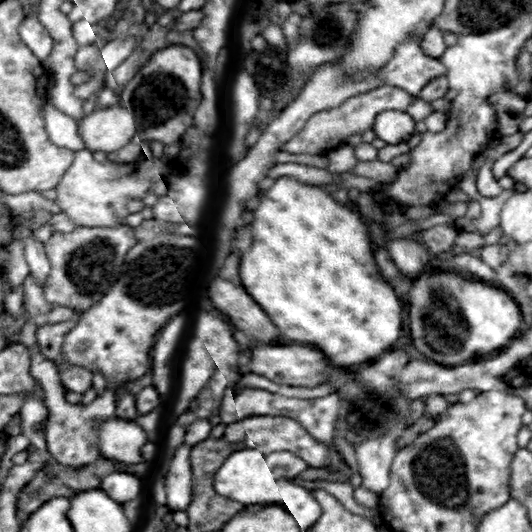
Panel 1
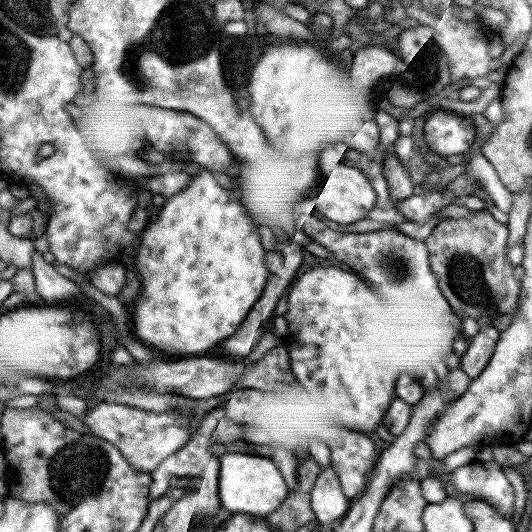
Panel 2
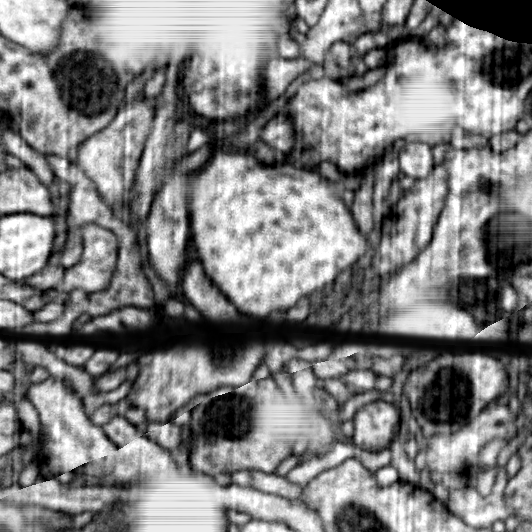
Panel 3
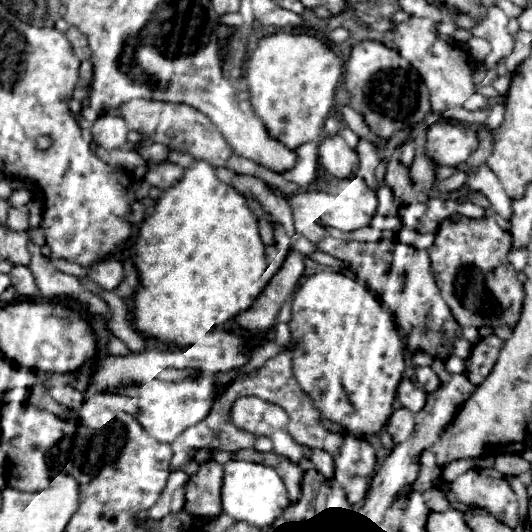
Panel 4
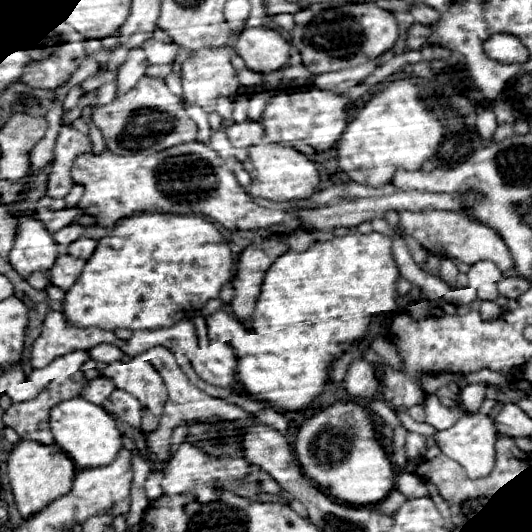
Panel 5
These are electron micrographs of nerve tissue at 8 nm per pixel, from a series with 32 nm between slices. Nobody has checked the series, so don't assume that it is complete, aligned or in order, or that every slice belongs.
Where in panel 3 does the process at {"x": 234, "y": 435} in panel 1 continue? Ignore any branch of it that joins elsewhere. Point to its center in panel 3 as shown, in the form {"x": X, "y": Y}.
{"x": 46, "y": 278}

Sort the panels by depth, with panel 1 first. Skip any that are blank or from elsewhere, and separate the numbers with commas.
1, 5, 3, 2, 4

